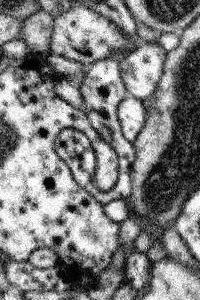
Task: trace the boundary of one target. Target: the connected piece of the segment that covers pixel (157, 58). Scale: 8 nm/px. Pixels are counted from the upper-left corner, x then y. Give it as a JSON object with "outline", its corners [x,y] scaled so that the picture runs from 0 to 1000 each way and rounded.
{"outline":[[[710,137],[675,167],[630,177],[595,207],[595,240],[645,317],[725,333],[780,297],[830,177],[790,140]]]}

